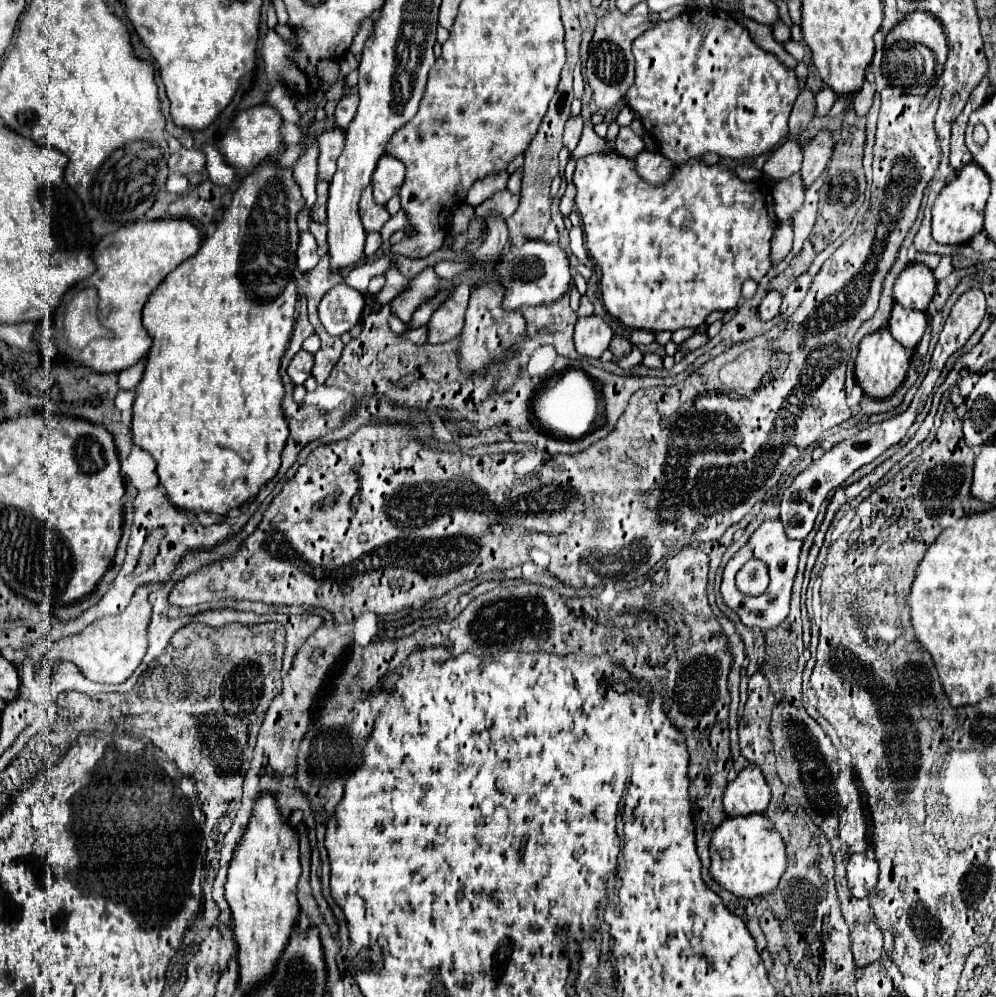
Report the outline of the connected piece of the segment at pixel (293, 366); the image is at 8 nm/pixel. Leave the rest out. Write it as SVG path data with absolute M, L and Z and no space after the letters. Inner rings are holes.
M306 351L296 353L288 365L288 377L292 379L292 383L302 385L312 375L312 365L314 365L314 357L310 353Z

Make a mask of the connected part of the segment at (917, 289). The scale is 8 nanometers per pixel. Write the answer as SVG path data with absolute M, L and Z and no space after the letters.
M908 265L894 285L894 301L908 309L926 311L936 289L936 279L926 265Z

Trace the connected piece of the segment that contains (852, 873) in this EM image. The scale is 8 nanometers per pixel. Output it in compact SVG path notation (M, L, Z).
M852 855L848 861L846 879L854 897L868 897L878 883L878 863L870 855Z

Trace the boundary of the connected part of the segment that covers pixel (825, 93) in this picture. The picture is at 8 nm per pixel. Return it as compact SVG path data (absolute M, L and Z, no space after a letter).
M824 85L824 87L816 93L816 115L818 115L818 117L828 115L830 107L834 105L834 101L836 101L836 93Z

